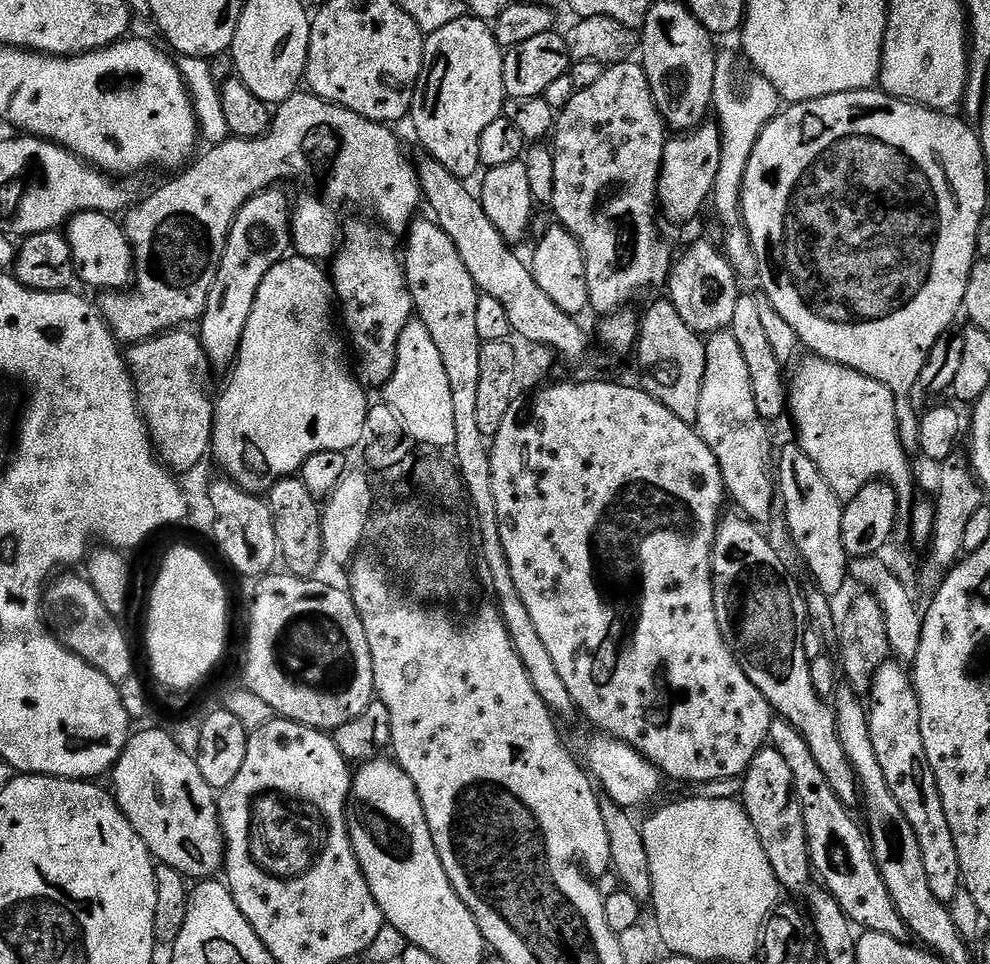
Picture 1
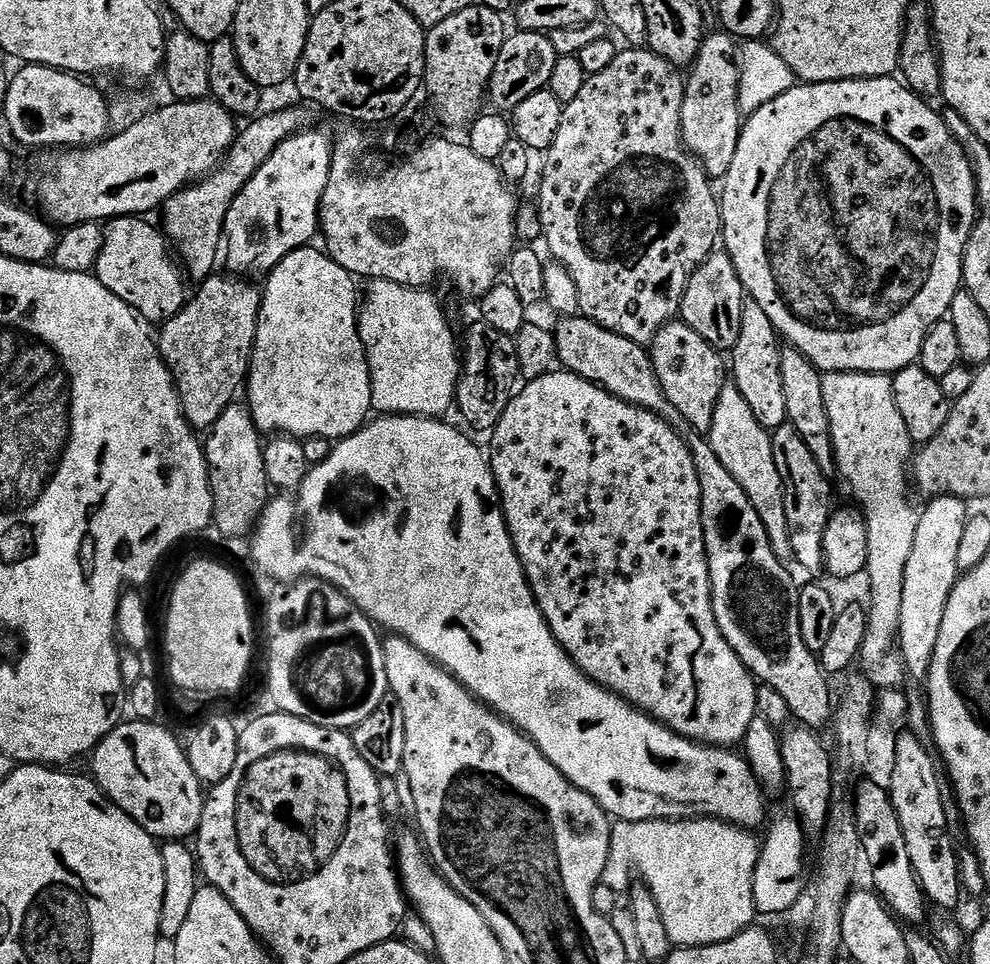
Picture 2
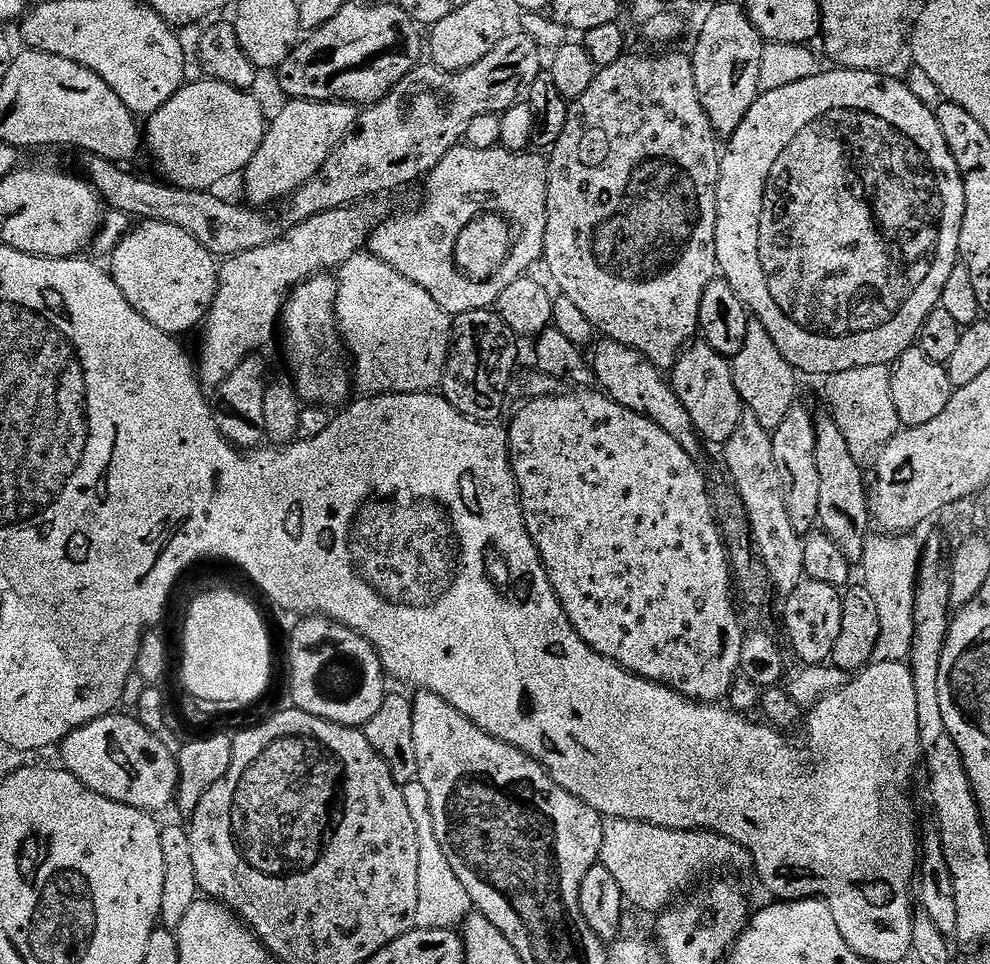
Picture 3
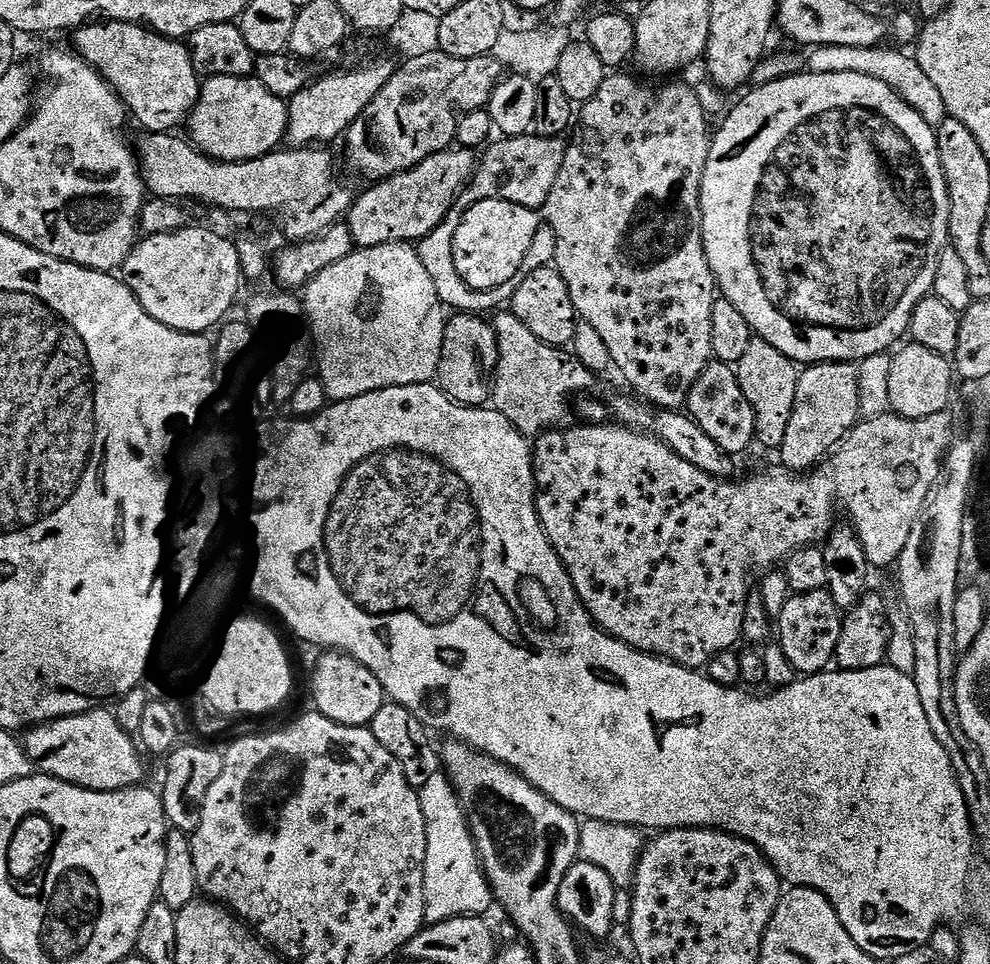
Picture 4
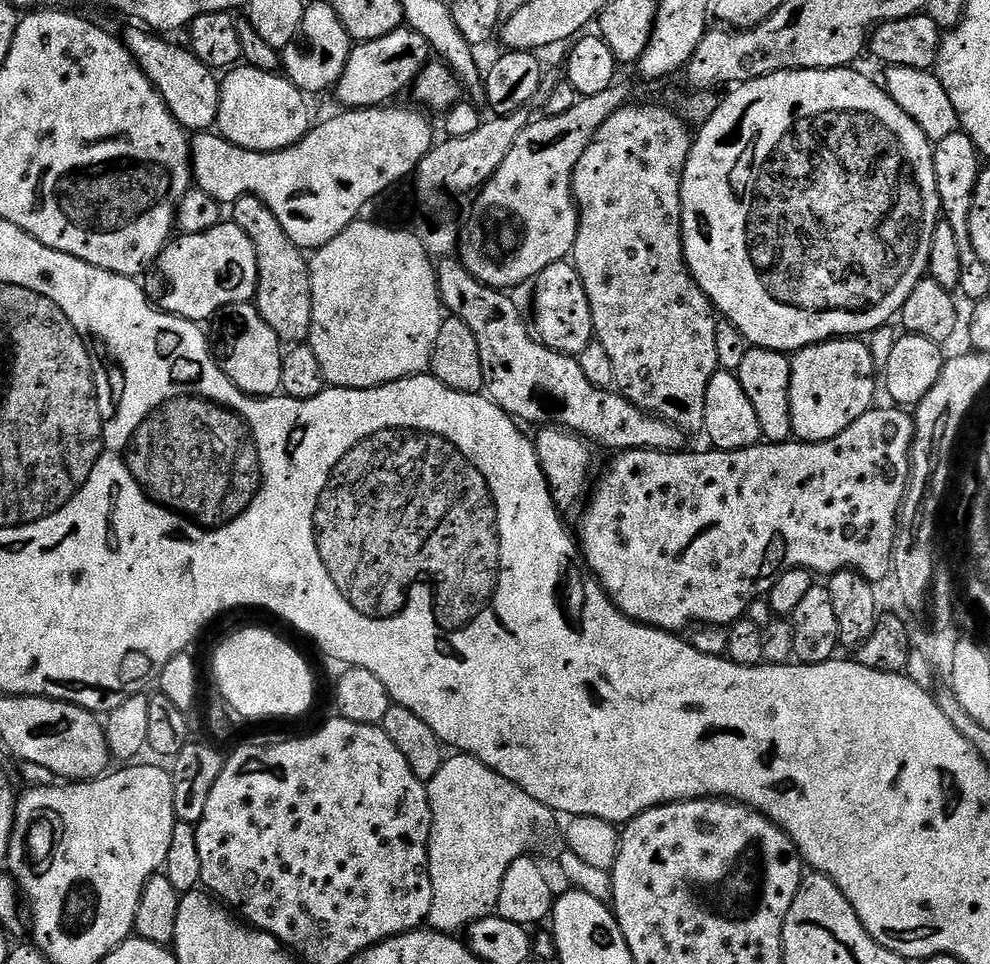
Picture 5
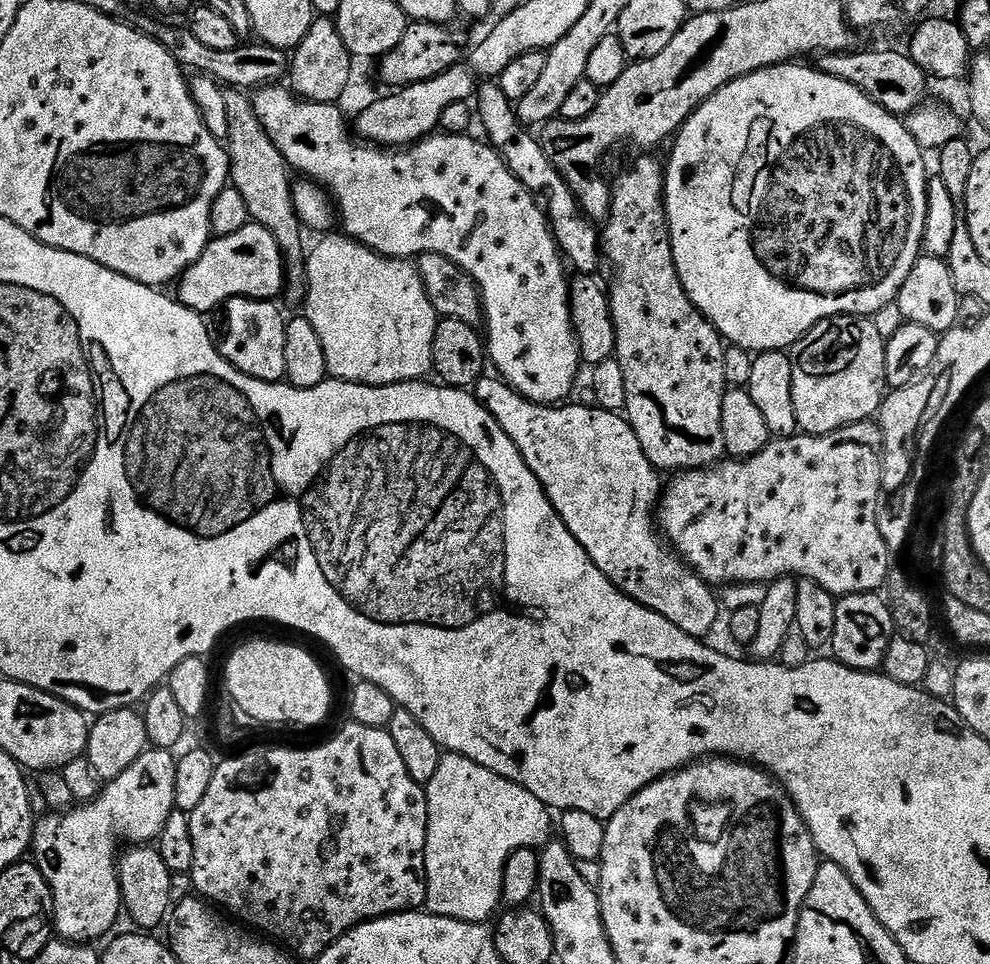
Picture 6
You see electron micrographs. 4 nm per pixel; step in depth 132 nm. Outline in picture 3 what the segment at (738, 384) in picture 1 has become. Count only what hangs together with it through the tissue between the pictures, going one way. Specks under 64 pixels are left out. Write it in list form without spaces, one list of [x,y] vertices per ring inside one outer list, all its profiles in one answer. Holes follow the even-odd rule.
[[[745,414],[742,422],[738,422],[738,430],[734,430],[727,444],[723,445],[722,452],[724,464],[728,467],[727,475],[731,483],[736,484],[745,502],[752,543],[769,572],[771,587],[777,588],[781,597],[788,597],[806,578],[802,566],[804,536],[794,530],[790,517],[786,515],[786,490],[782,490],[782,477],[778,475],[778,465],[774,463],[772,433],[765,430],[758,418]]]

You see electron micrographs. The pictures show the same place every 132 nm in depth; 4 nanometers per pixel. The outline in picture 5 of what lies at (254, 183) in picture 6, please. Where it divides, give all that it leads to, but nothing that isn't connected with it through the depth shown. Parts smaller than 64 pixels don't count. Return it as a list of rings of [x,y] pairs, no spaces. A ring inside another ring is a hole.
[[[244,196],[231,205],[231,223],[236,224],[254,242],[258,254],[258,286],[255,306],[266,318],[270,330],[278,334],[281,345],[295,346],[305,343],[312,329],[314,298],[312,297],[312,270],[305,249],[294,246],[286,230],[274,218],[274,210],[256,196]]]

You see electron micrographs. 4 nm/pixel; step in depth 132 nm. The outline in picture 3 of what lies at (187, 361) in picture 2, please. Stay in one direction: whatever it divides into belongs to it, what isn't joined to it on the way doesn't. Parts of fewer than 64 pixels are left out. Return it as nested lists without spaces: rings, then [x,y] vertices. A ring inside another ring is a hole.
[[[345,206],[318,214],[288,231],[281,240],[258,250],[227,257],[219,265],[220,286],[203,325],[198,375],[201,385],[215,390],[250,355],[259,353],[272,331],[277,331],[290,290],[325,270],[339,270],[367,245],[374,219],[364,206]]]

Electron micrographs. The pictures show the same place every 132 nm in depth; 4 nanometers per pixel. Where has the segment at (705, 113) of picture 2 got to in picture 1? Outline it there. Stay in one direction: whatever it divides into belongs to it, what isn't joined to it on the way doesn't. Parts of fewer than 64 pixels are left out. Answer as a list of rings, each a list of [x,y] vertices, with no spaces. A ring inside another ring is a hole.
[[[705,122],[691,132],[676,134],[668,141],[662,154],[662,170],[660,171],[660,195],[658,208],[672,224],[684,224],[692,220],[709,203],[715,175],[718,174],[722,159],[722,142],[720,130],[712,122]]]

